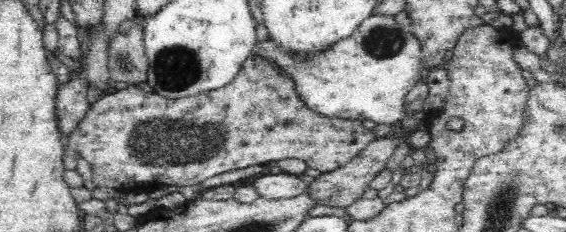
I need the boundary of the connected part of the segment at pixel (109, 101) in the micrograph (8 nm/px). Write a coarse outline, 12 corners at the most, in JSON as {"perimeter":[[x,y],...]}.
{"perimeter":[[252,54],[227,86],[137,85],[66,145],[95,187],[149,193],[286,158],[314,174],[377,139]]}

